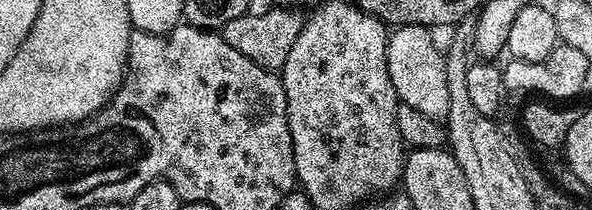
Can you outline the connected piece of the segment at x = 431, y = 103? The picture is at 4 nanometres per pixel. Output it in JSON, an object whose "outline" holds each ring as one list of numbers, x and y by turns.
{"outline":[[417,25,393,28,386,41,388,77,399,103,412,105,419,113,439,121,448,117,448,77,444,73,446,57,441,46,434,44,429,30]]}

